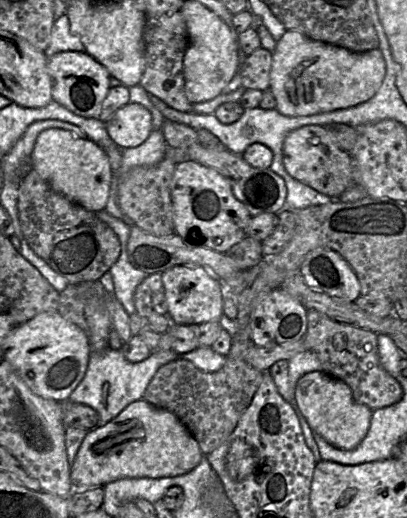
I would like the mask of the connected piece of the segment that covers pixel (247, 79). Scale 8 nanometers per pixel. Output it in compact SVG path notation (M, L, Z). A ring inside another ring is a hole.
M262 47L246 56L241 76L242 86L246 89L268 90L270 87L270 71L272 52Z

